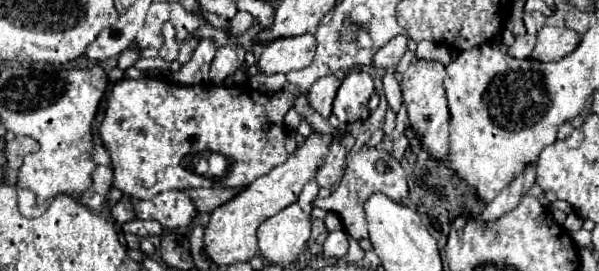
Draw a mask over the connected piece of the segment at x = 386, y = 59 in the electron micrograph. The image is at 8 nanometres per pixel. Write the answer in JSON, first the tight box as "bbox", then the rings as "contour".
{"bbox":[374,35,406,69],"contour":[[[398,35],[374,53],[374,67],[380,67],[380,69],[396,67],[400,63],[404,51],[406,51],[406,37]]]}

